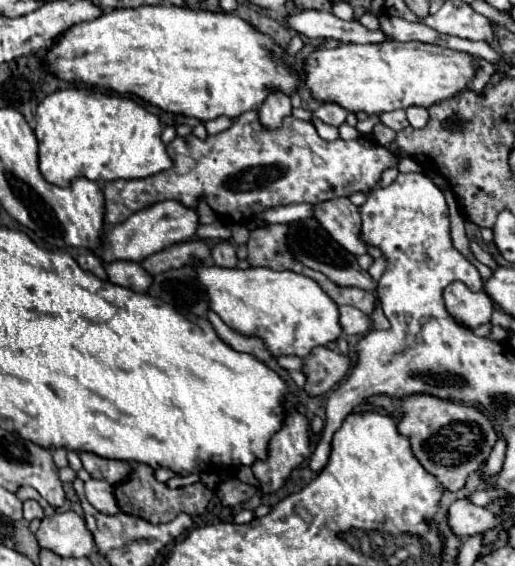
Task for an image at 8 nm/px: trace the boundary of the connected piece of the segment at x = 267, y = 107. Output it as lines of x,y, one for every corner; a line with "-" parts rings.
271,89
267,99
263,101
261,109
259,109
259,119
265,127
269,129
277,129
283,121
283,117
291,115
291,101
289,95
281,93
279,89

